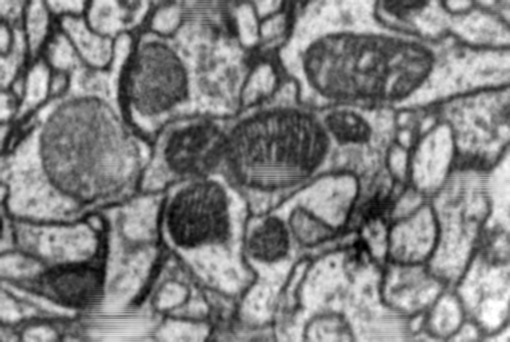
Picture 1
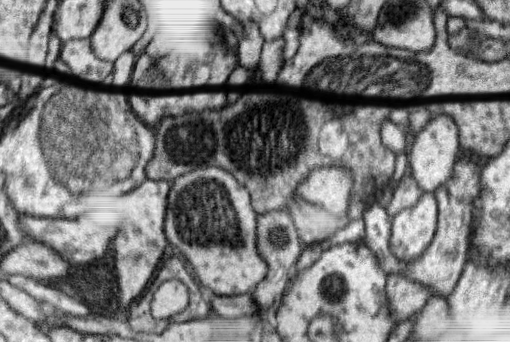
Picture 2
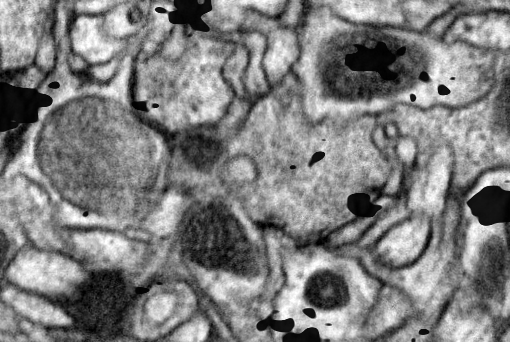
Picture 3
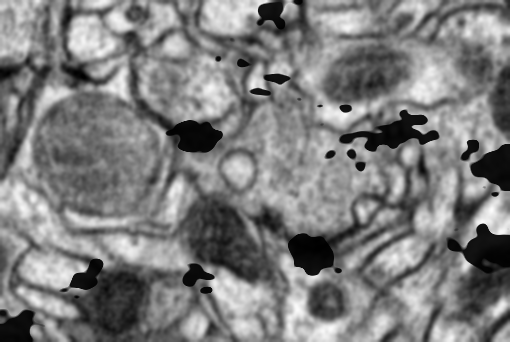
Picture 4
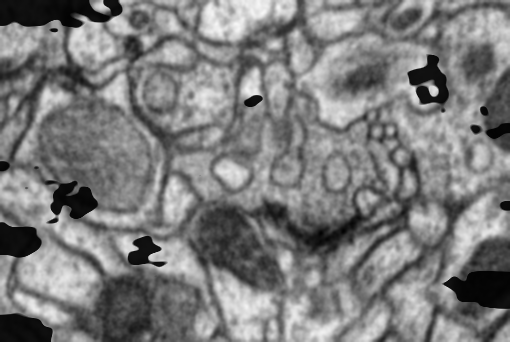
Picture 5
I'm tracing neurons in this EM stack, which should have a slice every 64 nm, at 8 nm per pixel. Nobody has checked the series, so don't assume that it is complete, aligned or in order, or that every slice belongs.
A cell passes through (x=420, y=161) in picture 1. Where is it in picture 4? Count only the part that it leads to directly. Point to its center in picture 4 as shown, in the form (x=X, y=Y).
(x=435, y=217)

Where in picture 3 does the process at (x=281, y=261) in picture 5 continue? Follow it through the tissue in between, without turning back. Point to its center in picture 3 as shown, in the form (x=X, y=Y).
(x=327, y=294)

